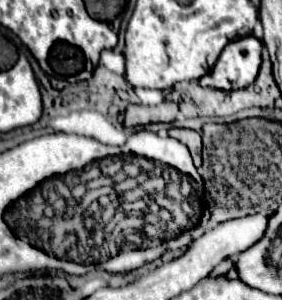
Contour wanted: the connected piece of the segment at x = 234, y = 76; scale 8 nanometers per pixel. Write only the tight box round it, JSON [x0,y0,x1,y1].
[199,35,261,91]

